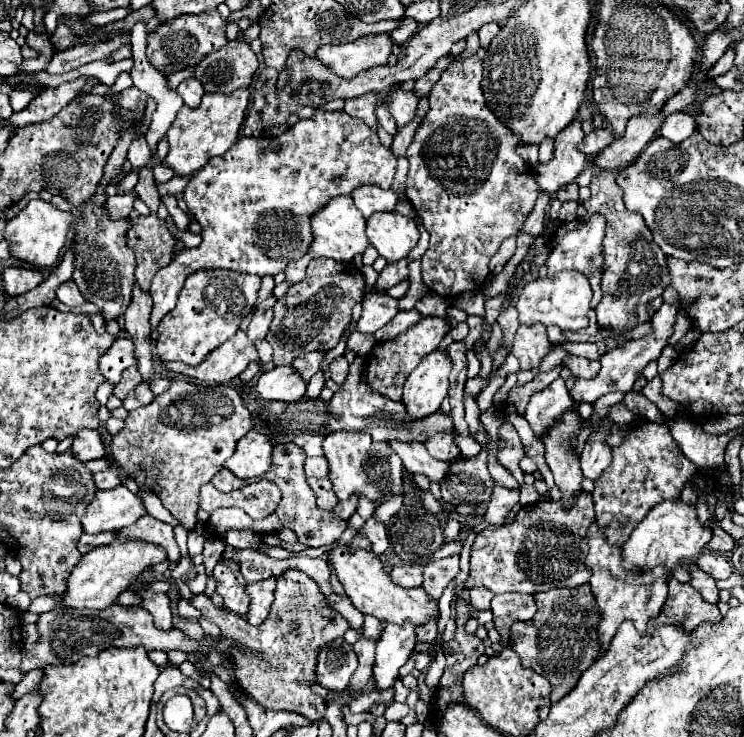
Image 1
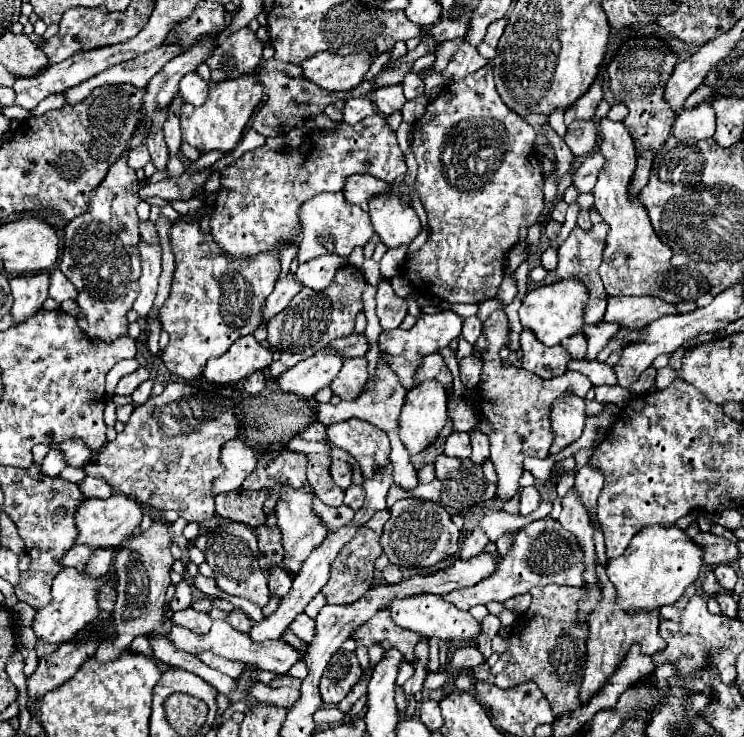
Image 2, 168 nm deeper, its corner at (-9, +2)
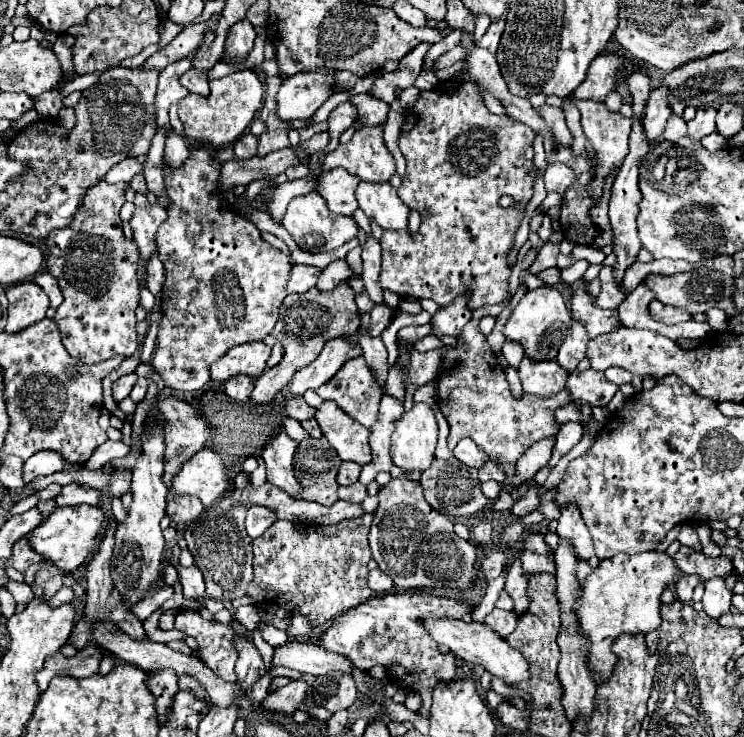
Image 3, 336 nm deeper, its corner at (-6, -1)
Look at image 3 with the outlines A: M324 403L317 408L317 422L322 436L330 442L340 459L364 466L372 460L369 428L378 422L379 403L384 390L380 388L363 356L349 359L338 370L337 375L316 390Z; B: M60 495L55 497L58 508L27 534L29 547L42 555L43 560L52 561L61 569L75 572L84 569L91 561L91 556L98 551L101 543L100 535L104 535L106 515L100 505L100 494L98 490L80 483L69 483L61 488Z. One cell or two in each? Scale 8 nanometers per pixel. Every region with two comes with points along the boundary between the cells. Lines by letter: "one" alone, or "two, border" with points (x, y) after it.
A: two, border (325, 400), (331, 399), (338, 407), (368, 428)
B: two, border (97, 506), (82, 503), (80, 505), (59, 507)

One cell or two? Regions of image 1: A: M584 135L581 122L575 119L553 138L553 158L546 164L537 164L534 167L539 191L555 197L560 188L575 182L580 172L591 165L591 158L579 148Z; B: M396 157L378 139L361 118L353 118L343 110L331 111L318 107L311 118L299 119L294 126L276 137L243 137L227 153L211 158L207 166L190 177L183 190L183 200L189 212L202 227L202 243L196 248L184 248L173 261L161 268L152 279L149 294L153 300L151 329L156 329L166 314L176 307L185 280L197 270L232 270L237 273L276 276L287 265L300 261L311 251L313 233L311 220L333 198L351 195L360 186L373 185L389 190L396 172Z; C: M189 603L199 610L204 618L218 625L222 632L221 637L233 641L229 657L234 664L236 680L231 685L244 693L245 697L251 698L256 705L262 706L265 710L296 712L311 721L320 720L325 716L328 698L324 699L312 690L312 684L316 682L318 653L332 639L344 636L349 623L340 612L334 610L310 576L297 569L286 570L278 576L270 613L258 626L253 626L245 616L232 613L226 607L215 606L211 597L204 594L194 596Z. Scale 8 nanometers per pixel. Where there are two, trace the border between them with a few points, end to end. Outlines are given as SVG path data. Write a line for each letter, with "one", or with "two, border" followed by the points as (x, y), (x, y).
A: one
B: one
C: one

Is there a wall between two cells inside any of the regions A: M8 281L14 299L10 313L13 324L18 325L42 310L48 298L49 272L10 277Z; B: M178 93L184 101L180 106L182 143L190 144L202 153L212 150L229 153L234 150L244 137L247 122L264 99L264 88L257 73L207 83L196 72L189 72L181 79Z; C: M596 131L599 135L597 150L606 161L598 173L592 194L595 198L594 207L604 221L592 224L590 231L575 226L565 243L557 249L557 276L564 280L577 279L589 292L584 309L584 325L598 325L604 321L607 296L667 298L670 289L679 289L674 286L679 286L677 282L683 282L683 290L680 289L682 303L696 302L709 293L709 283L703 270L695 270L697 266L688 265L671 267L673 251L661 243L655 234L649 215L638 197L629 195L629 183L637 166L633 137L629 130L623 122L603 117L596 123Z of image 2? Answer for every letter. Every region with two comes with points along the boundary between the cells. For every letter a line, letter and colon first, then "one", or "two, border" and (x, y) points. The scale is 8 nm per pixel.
A: one
B: two, border (208, 83), (206, 98), (200, 105), (193, 105), (189, 101), (184, 102)
C: two, border (605, 221), (608, 230), (597, 271), (608, 295)

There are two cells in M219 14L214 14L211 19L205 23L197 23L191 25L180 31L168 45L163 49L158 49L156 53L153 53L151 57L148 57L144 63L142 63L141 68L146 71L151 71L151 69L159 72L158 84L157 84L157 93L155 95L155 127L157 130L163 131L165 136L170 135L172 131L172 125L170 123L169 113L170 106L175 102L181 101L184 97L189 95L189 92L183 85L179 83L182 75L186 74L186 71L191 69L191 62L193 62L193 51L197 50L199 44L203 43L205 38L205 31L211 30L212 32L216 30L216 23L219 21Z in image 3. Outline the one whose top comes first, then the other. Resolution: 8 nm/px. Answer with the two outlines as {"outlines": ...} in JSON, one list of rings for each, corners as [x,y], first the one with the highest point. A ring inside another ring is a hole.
{"outlines":[[[[214,14],[211,19],[205,23],[197,23],[180,31],[168,45],[163,49],[158,49],[151,57],[148,57],[141,68],[146,71],[151,69],[162,71],[162,68],[168,67],[172,63],[176,63],[179,59],[184,59],[187,55],[197,50],[199,44],[203,43],[205,31],[216,30],[216,23],[219,21],[219,14]]],[[[192,53],[159,71],[157,93],[155,95],[155,127],[157,130],[163,131],[165,136],[175,131],[172,129],[170,119],[168,119],[170,106],[189,95],[188,90],[179,83],[179,79],[186,74],[186,71],[191,69],[191,62],[193,62]]]]}

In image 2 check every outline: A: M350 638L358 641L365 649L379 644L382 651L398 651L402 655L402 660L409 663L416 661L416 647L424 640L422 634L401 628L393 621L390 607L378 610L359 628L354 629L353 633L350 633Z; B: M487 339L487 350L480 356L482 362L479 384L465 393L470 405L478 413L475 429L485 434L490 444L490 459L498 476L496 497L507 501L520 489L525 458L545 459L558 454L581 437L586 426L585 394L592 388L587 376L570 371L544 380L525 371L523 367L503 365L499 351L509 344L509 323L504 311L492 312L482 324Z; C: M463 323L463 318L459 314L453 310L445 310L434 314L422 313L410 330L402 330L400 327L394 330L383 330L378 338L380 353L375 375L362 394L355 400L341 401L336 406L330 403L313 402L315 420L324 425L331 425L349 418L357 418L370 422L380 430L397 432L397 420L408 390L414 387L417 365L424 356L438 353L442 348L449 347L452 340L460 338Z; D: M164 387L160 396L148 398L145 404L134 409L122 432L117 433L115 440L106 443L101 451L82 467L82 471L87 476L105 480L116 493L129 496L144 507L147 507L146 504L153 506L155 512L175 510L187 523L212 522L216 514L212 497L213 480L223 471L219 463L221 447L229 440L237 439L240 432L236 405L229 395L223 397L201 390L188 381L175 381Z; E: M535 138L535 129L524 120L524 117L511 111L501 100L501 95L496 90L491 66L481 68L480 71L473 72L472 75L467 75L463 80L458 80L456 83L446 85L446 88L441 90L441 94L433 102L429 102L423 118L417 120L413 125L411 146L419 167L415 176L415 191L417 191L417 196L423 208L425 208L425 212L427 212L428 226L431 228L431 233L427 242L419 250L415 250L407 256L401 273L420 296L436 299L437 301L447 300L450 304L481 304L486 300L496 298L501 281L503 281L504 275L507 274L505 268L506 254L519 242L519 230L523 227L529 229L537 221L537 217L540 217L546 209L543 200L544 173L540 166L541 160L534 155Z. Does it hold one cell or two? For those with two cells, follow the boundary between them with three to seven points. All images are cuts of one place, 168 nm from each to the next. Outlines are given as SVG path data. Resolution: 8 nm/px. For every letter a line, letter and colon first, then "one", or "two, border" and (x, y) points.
A: one
B: two, border (583, 398), (563, 394), (551, 405), (553, 439), (548, 450), (550, 454)
C: two, border (380, 353), (385, 357), (388, 365), (396, 373), (400, 383), (407, 390)
D: one
E: one

